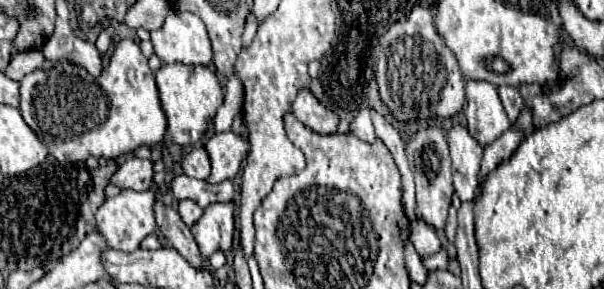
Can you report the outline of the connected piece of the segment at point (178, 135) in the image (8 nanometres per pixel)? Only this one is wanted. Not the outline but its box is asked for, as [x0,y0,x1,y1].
[156,62,224,144]

